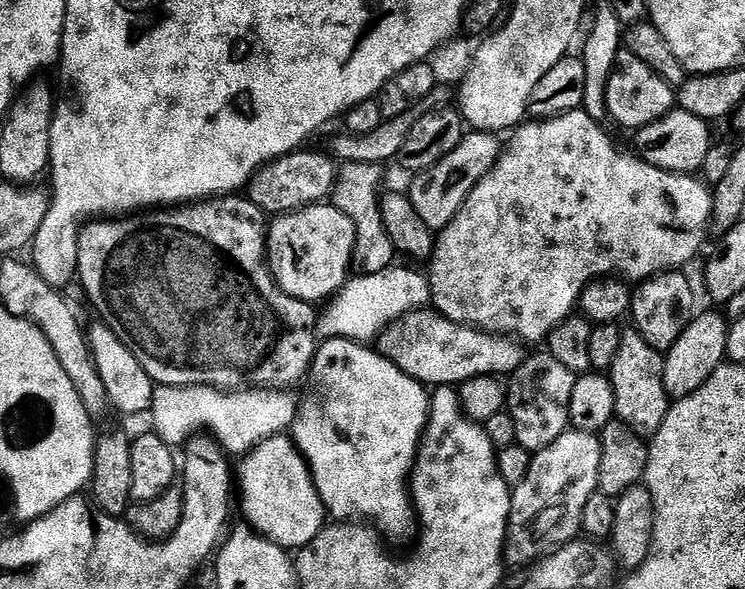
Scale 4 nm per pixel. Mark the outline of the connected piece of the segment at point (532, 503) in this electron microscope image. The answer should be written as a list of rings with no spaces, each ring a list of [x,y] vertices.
[[[564,432],[550,446],[535,453],[530,462],[530,470],[520,484],[512,488],[512,509],[508,515],[508,539],[504,541],[504,563],[509,569],[527,569],[537,560],[551,556],[571,540],[581,535],[582,510],[591,496],[597,495],[600,483],[598,470],[602,462],[600,437],[595,432]]]

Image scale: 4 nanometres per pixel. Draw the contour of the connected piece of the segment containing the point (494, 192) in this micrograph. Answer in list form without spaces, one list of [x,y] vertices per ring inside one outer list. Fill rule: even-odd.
[[[577,110],[566,112],[562,116],[521,123],[507,137],[509,140],[503,145],[498,162],[490,170],[490,174],[486,174],[486,178],[482,178],[482,182],[478,182],[474,190],[470,190],[462,210],[458,210],[455,218],[439,229],[436,236],[436,248],[426,268],[428,285],[432,291],[431,303],[435,311],[450,318],[450,322],[479,328],[481,332],[491,332],[493,336],[506,336],[525,345],[543,345],[555,328],[577,311],[582,290],[593,280],[612,277],[621,282],[643,282],[651,276],[661,276],[663,272],[683,269],[683,264],[690,263],[699,254],[700,247],[708,236],[708,226],[710,230],[713,223],[713,193],[709,185],[692,174],[667,172],[658,166],[650,166],[631,151],[619,152],[615,142],[600,127],[601,121],[583,110]]]

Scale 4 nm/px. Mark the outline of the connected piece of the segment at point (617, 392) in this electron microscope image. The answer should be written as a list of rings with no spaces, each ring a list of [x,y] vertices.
[[[635,330],[625,331],[618,358],[614,358],[610,379],[616,403],[615,419],[621,420],[641,438],[651,438],[662,426],[670,407],[670,397],[664,385],[664,356],[655,352]]]

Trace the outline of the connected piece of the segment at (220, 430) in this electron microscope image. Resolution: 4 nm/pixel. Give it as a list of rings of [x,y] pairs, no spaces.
[[[165,384],[152,393],[151,427],[162,438],[162,442],[173,446],[187,445],[197,434],[205,432],[214,437],[215,443],[225,453],[247,454],[259,447],[264,440],[287,433],[291,429],[298,400],[295,395],[288,395],[292,394],[284,390],[222,392],[219,388],[203,388],[200,384],[192,384],[189,388]]]

